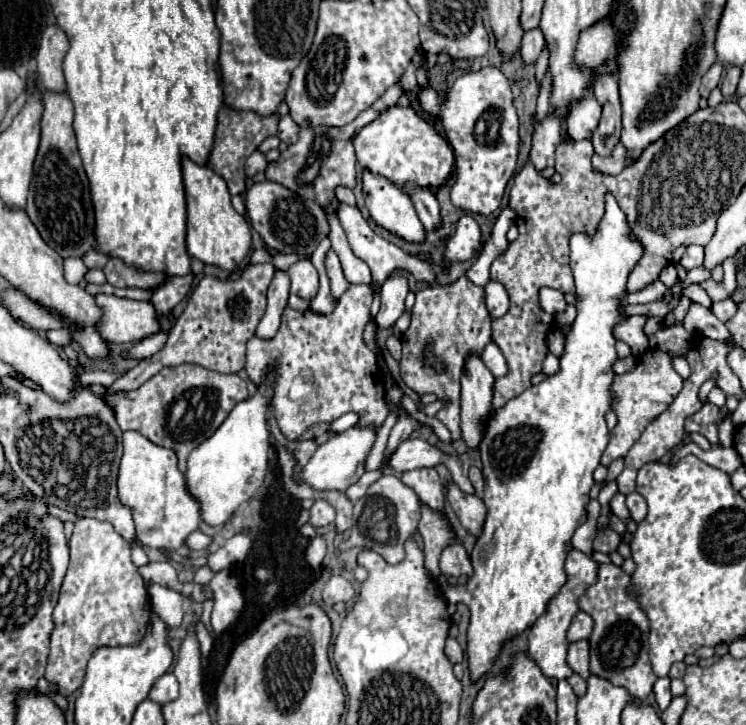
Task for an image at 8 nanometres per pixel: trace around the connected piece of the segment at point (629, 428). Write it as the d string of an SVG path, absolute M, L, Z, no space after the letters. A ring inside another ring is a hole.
M646 350L632 372L614 376L612 410L618 416L618 424L614 430L610 430L610 442L602 454L602 466L610 466L610 462L614 462L616 458L624 458L628 454L628 450L636 444L636 440L644 432L646 424L674 402L674 398L682 390L682 382L684 380L680 378L680 374L674 372L672 368L670 356L660 350Z

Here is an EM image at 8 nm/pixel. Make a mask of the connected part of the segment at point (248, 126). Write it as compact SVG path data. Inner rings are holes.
M222 106L218 114L218 126L216 126L216 136L214 136L214 148L208 160L208 168L212 168L216 174L220 174L226 184L230 194L242 194L246 190L246 174L244 174L244 162L246 158L262 144L266 136L274 136L278 126L278 116L258 116L256 112L238 112L228 106Z

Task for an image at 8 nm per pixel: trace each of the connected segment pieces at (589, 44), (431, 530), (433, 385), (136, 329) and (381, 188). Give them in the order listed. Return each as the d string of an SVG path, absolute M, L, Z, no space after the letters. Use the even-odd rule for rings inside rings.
M602 20L596 26L584 30L576 48L576 62L584 66L600 66L600 62L604 62L610 56L616 44L614 38L616 34L610 20Z
M422 504L422 518L418 524L418 532L424 538L424 556L426 556L426 570L432 578L440 576L438 570L438 560L442 550L452 544L454 540L454 532L448 530L448 522L432 512L428 506Z
M466 276L458 278L450 286L428 286L424 292L416 292L416 304L412 308L410 328L402 334L402 360L400 360L400 376L408 388L414 388L416 394L420 390L432 392L438 398L450 400L436 418L450 430L452 442L462 440L460 430L460 370L464 368L464 358L472 352L480 354L482 348L490 342L492 336L492 318L486 310L484 288L472 284ZM424 350L430 350L436 360L444 366L440 372L432 366Z
M96 294L96 304L104 310L100 334L112 342L138 342L162 330L158 310L152 302Z
M364 170L362 186L366 208L370 212L370 218L378 226L402 236L408 242L424 240L424 226L418 220L408 194L404 194L388 178L374 174L370 170Z

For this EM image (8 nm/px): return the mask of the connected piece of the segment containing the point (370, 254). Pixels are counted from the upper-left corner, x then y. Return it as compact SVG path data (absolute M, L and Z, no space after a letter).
M340 202L338 214L340 214L340 224L344 226L344 232L346 232L346 236L348 236L348 244L352 246L352 252L354 252L358 258L362 258L362 260L370 266L370 270L372 270L372 284L370 284L370 286L372 286L374 290L378 290L378 288L386 282L386 278L388 278L392 272L398 272L398 270L410 272L416 280L426 280L426 282L432 282L432 280L434 280L434 272L432 272L432 268L430 268L428 262L418 260L416 256L404 252L404 250L398 248L396 244L392 244L392 242L384 240L382 236L378 236L378 234L368 226L368 222L366 222L366 218L362 216L362 212L360 212L358 206L350 206L350 204Z

